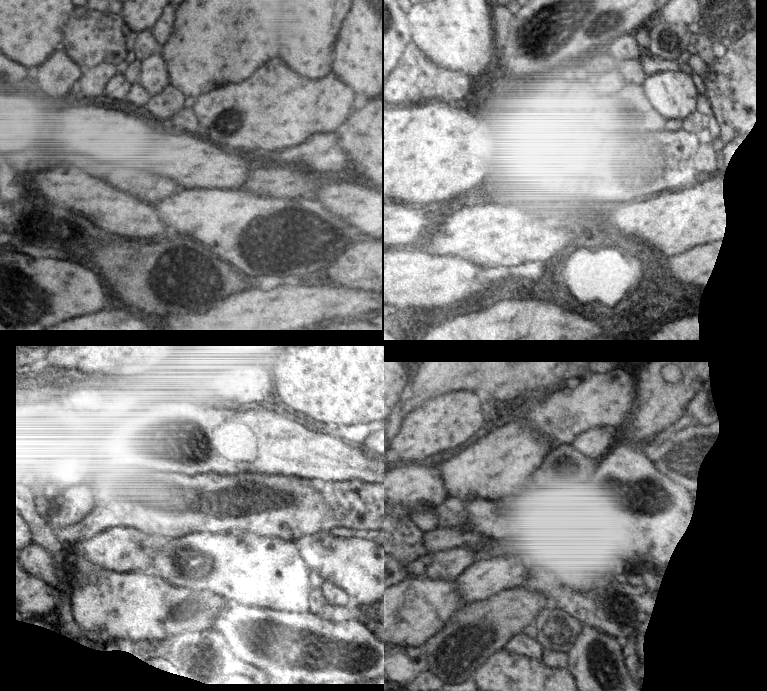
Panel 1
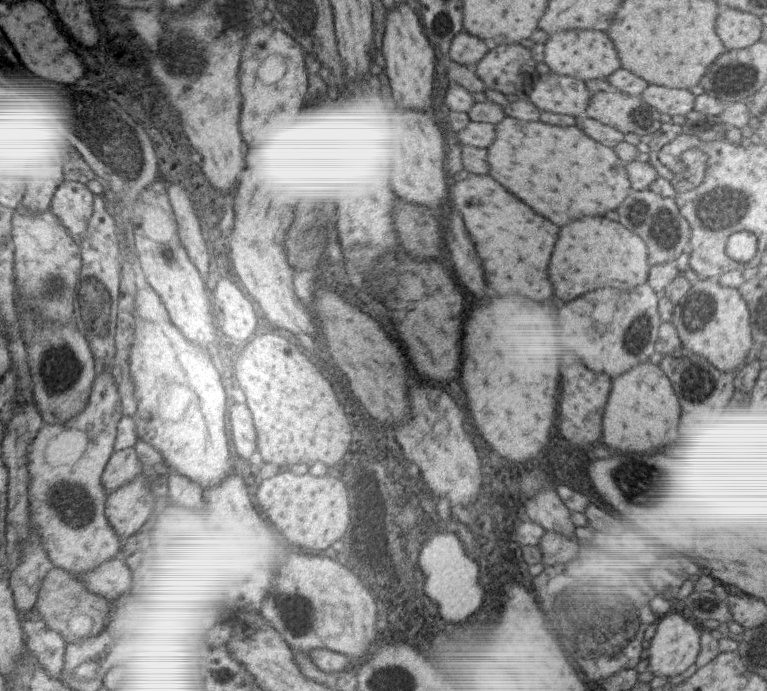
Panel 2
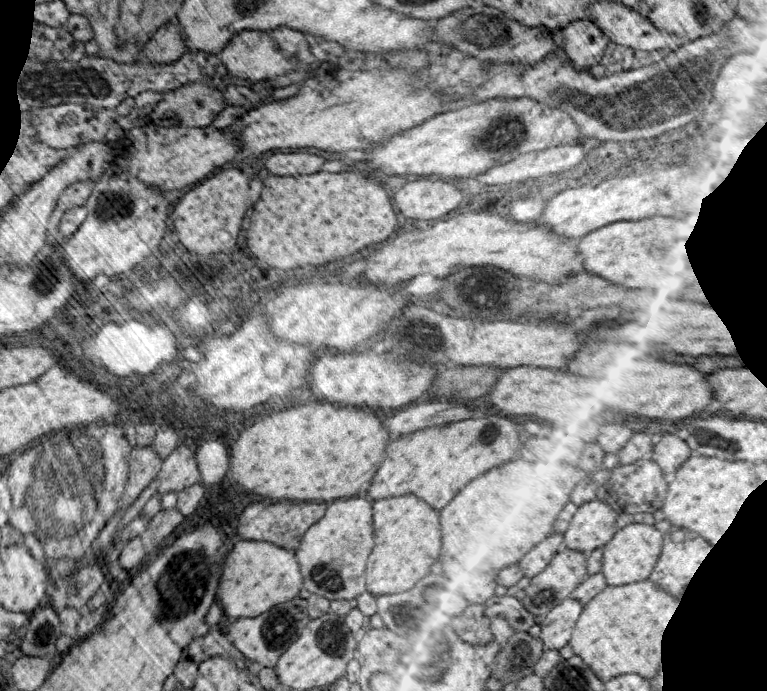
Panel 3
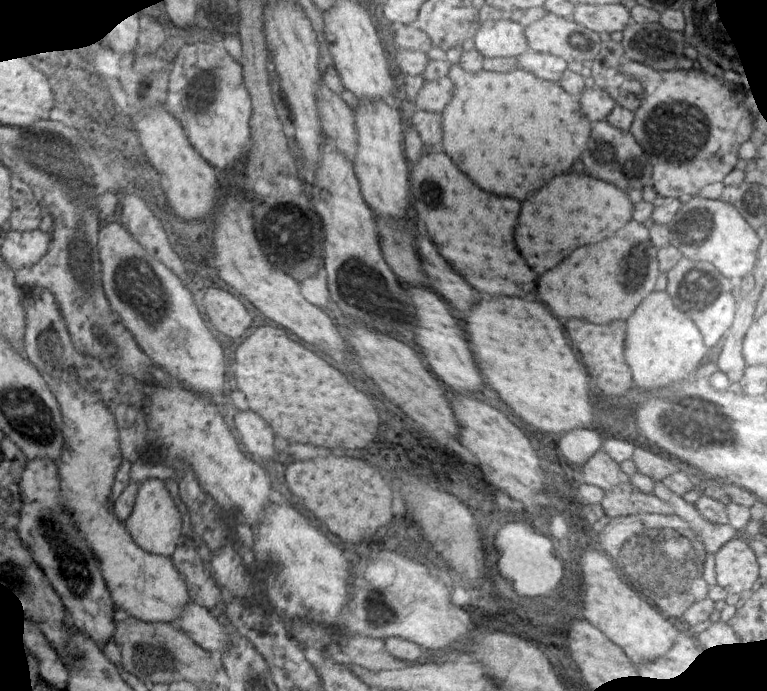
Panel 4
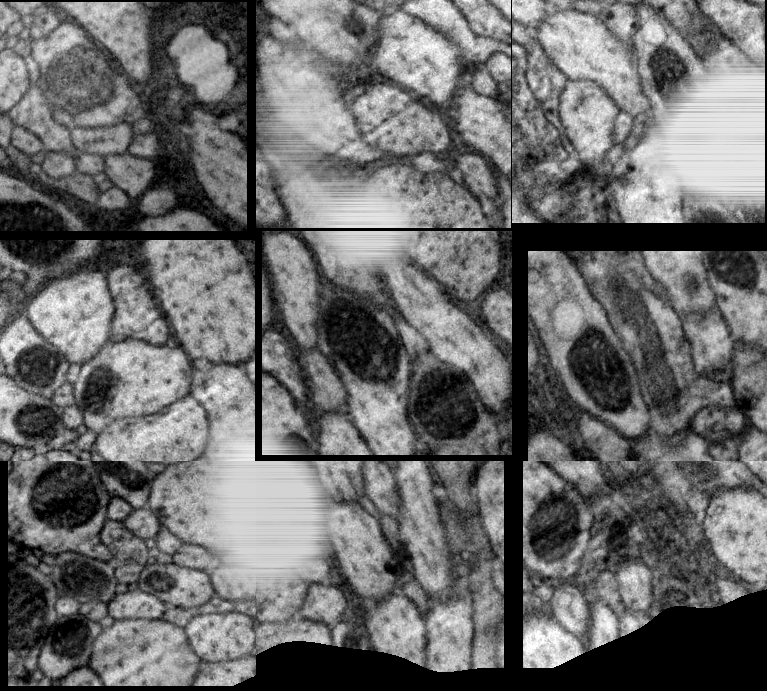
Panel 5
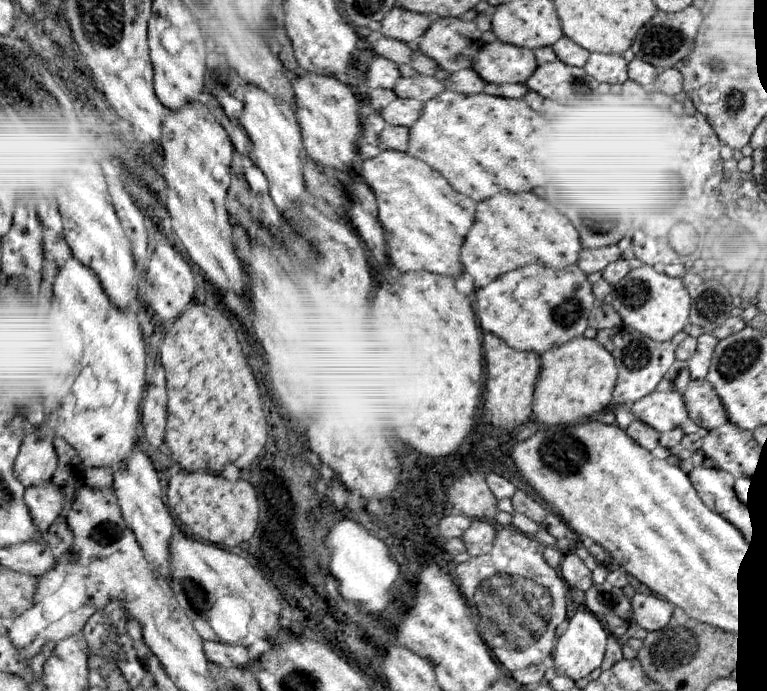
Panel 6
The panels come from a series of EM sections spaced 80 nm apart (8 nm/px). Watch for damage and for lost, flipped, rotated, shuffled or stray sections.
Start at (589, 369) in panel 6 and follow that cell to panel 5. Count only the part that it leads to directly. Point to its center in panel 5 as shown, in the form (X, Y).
(73, 311)

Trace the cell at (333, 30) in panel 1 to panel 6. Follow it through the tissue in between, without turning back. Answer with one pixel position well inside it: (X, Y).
(512, 229)

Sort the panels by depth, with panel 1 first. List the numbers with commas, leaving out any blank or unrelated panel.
1, 5, 4, 3, 2, 6

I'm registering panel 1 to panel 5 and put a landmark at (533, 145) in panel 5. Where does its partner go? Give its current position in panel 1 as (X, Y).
(365, 503)

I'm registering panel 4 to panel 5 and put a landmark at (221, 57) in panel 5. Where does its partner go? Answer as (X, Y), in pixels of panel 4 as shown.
(518, 579)

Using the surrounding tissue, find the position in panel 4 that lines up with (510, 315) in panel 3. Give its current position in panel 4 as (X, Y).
(301, 200)

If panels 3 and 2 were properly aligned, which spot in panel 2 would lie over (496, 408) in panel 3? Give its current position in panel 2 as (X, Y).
(447, 204)

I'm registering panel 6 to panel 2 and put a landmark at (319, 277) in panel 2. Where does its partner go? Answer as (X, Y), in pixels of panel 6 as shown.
(259, 239)

